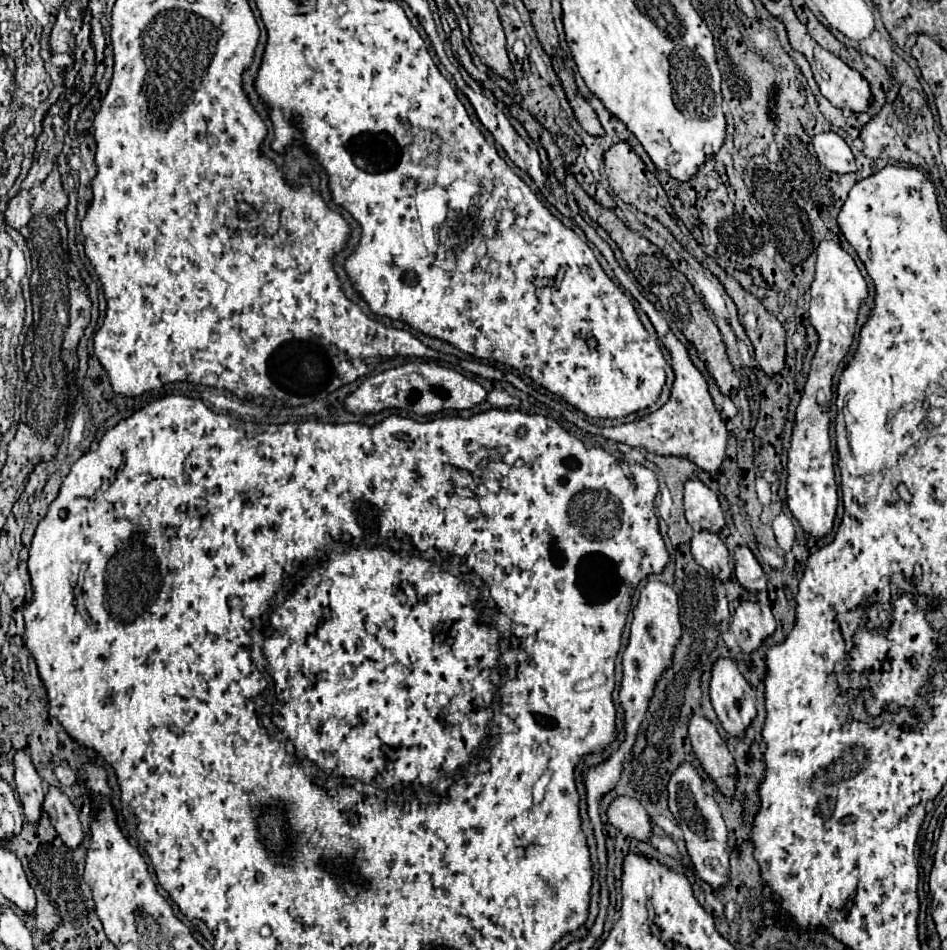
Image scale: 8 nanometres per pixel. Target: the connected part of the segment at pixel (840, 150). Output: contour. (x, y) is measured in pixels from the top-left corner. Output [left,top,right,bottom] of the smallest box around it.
[812,132,856,174]

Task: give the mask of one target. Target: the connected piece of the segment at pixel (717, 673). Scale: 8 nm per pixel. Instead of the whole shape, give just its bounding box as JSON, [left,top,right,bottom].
[710,658,756,736]

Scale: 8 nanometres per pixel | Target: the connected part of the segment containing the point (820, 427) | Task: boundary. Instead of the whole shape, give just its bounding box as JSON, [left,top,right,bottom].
[788,240,868,536]

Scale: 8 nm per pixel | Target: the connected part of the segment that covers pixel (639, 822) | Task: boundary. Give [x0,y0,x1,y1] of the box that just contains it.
[606,796,652,840]

